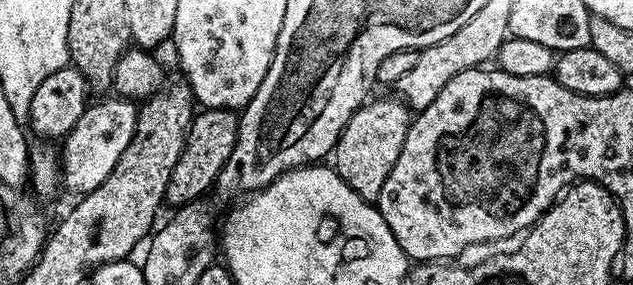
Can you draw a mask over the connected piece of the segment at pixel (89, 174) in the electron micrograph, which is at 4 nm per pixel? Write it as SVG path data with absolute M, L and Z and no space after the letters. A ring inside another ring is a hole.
M111 98L105 103L89 105L82 117L78 117L78 125L74 125L62 140L62 183L73 191L73 196L83 197L98 189L98 185L110 177L114 165L118 165L118 157L126 153L130 137L134 137L137 104L130 99Z

